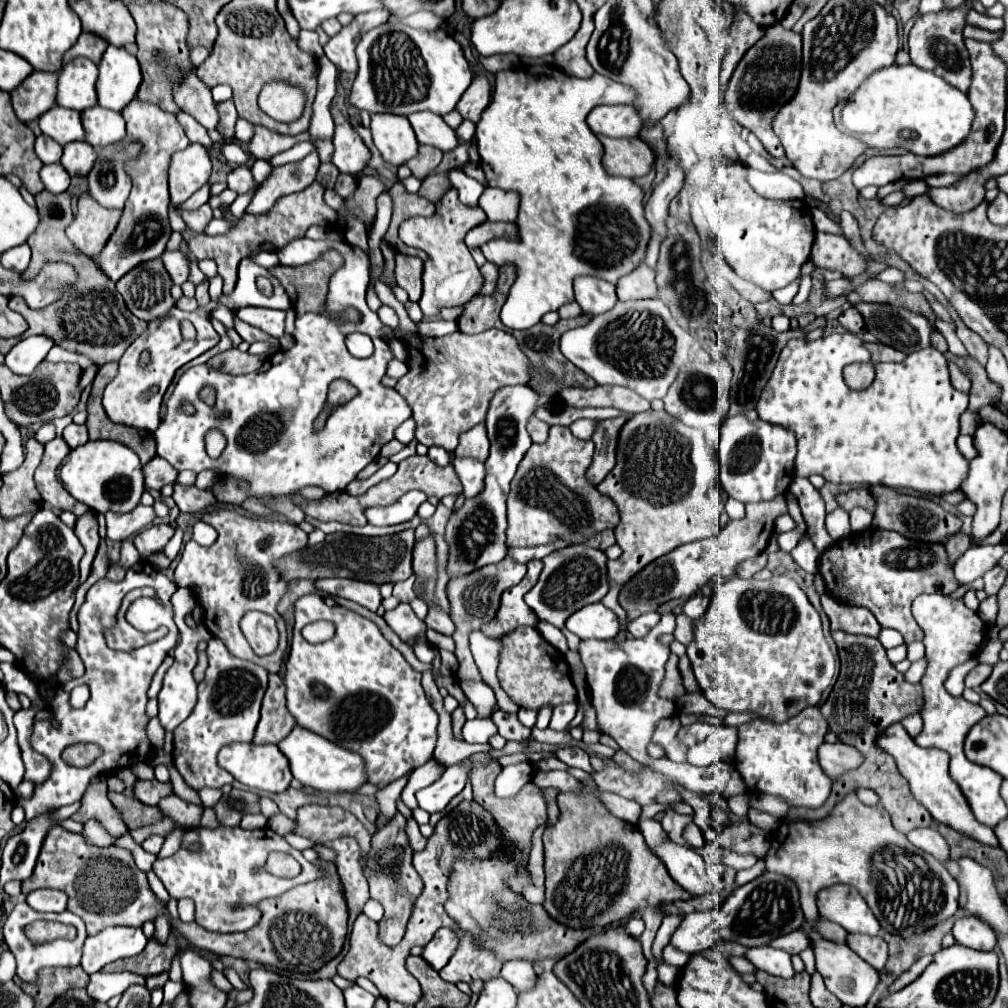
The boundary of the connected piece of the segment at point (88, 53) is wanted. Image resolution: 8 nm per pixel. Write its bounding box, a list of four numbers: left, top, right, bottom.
[63,32,107,64]

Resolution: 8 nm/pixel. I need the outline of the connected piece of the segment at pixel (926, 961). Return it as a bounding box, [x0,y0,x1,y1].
[889,955,933,993]

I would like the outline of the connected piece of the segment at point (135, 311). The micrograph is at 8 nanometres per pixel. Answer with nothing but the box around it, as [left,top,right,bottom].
[117,258,175,322]

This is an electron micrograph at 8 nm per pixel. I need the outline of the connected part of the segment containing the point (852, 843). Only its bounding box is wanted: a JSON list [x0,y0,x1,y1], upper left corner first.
[765,794,959,938]

